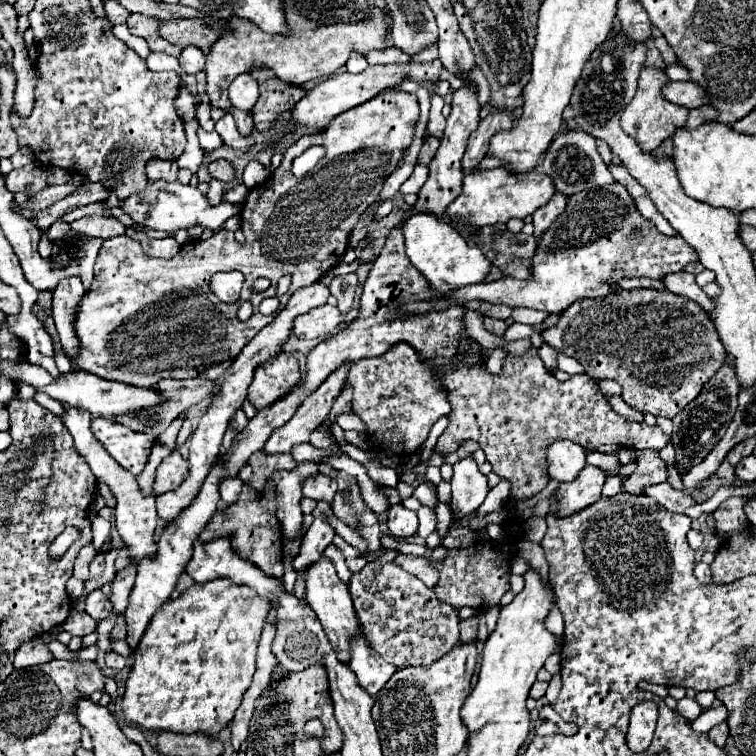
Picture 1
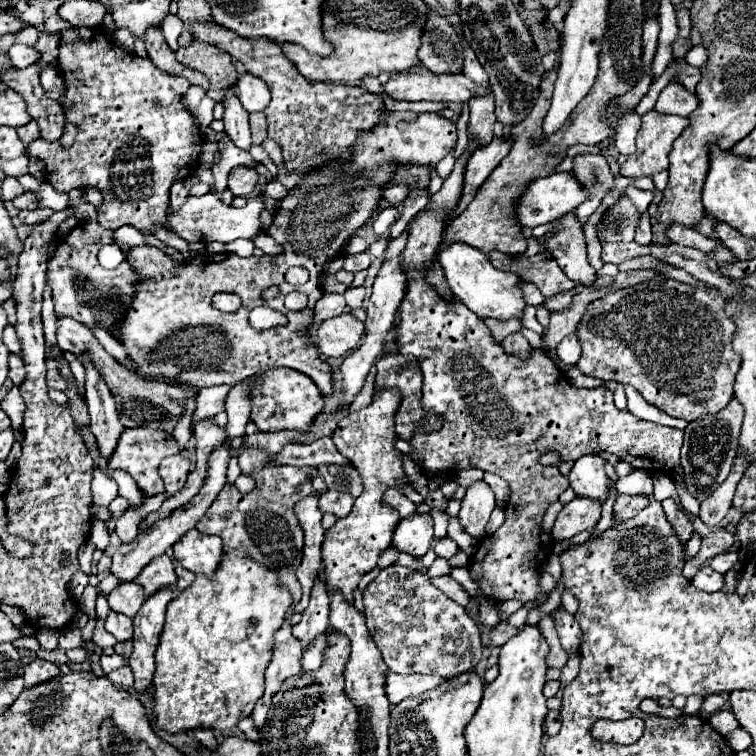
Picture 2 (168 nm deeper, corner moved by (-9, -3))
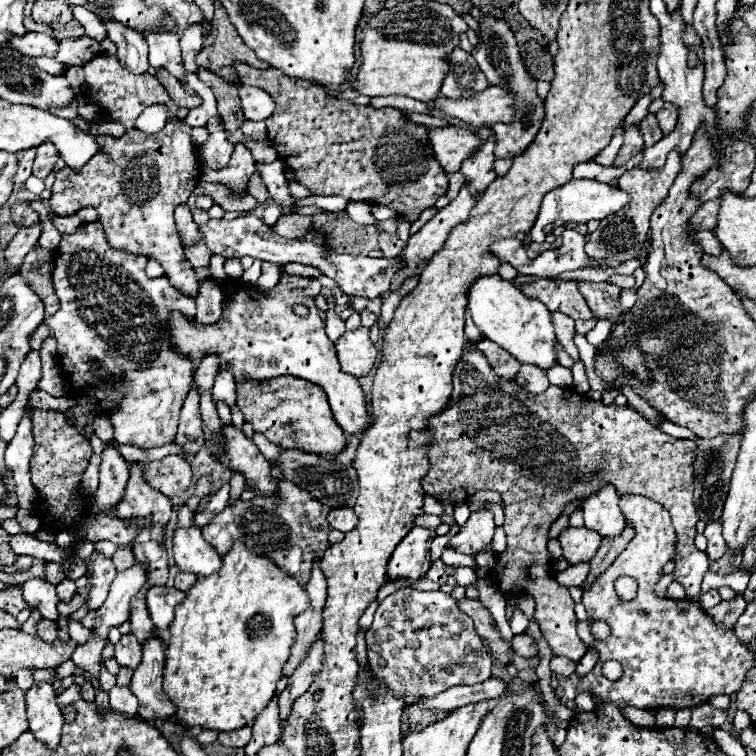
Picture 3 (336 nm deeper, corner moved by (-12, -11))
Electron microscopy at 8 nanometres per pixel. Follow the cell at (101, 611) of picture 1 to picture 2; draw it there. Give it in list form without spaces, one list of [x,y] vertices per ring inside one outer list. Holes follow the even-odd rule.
[[[111,612],[109,618],[105,620],[105,628],[109,634],[115,636],[117,642],[127,642],[133,638],[133,620],[123,614]]]

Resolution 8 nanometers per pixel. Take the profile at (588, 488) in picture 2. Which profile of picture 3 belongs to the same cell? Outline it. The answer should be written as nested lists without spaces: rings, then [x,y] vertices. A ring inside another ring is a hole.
[[[604,484],[582,502],[584,526],[602,536],[618,536],[624,528],[624,514],[618,506],[618,492],[612,484]]]

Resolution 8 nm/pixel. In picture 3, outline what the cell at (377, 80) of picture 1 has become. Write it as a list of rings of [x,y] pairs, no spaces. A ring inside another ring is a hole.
[[[490,86],[470,98],[446,98],[438,96],[432,100],[438,110],[446,116],[454,116],[470,126],[492,126],[496,122],[512,122],[512,96],[500,86]]]

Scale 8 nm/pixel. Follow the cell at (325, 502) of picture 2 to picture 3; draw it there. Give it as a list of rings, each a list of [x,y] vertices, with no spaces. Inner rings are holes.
[[[332,508],[328,514],[328,522],[332,528],[340,532],[350,532],[358,524],[358,516],[352,508]]]

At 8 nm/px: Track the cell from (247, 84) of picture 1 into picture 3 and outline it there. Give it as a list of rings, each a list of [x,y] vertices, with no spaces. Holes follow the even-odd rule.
[[[240,86],[242,110],[248,120],[266,120],[274,112],[274,100],[268,92],[256,86]]]

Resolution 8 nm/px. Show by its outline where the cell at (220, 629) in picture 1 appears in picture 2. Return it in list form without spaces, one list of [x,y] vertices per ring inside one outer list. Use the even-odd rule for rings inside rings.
[[[227,552],[221,558],[221,564],[217,568],[217,572],[211,578],[205,576],[197,576],[195,582],[185,588],[175,600],[169,602],[167,606],[167,618],[165,618],[165,628],[155,652],[155,660],[157,660],[157,670],[153,676],[153,698],[155,698],[155,716],[157,716],[157,726],[167,730],[167,732],[181,732],[181,730],[195,730],[195,728],[211,728],[211,730],[229,730],[233,726],[237,726],[239,720],[247,718],[253,712],[255,702],[263,696],[265,690],[265,668],[269,666],[269,660],[273,658],[273,632],[277,632],[277,628],[283,624],[283,618],[289,610],[289,606],[293,604],[293,596],[287,588],[281,586],[281,582],[277,582],[277,574],[269,568],[263,568],[265,564],[255,562],[247,552]]]

